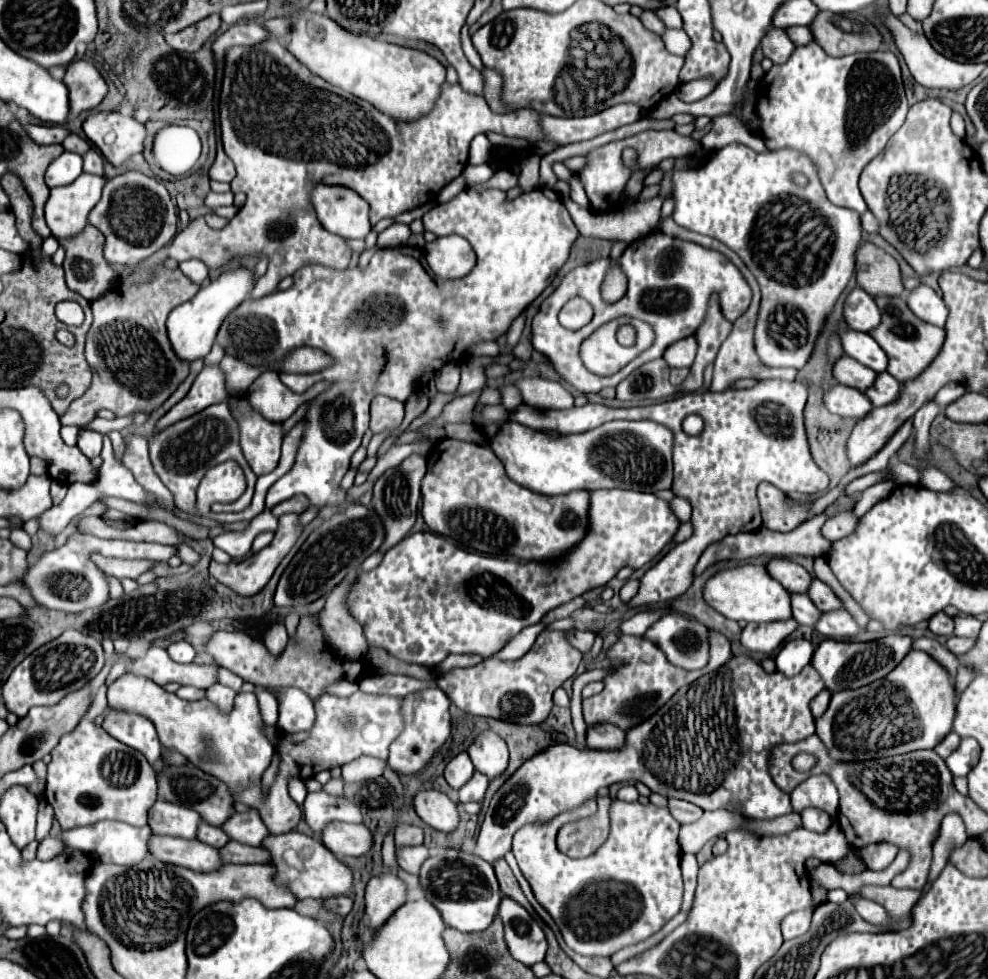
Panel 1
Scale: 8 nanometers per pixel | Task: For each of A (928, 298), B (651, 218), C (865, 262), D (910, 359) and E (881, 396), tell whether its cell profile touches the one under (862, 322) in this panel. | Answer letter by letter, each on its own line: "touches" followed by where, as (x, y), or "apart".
A: apart
B: apart
C: touches (866, 291)
D: touches (881, 315)
E: apart

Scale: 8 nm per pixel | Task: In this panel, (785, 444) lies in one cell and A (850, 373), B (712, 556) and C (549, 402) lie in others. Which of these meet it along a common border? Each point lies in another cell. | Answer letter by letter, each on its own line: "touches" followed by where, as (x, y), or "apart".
A: apart
B: touches (716, 542)
C: touches (547, 408)

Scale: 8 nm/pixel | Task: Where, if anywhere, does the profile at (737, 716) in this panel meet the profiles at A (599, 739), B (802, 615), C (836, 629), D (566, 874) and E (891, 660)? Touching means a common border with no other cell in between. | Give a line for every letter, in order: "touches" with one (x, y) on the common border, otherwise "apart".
A: touches (608, 750)
B: apart
C: apart
D: touches (535, 823)
E: touches (819, 692)

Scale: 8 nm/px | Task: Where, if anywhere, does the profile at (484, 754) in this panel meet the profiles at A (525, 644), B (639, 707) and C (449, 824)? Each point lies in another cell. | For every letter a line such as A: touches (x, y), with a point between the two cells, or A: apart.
A: apart
B: apart
C: apart

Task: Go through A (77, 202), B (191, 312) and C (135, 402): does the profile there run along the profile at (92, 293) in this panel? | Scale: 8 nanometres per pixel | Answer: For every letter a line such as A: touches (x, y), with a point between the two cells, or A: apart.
A: touches (76, 235)
B: apart
C: touches (106, 292)

